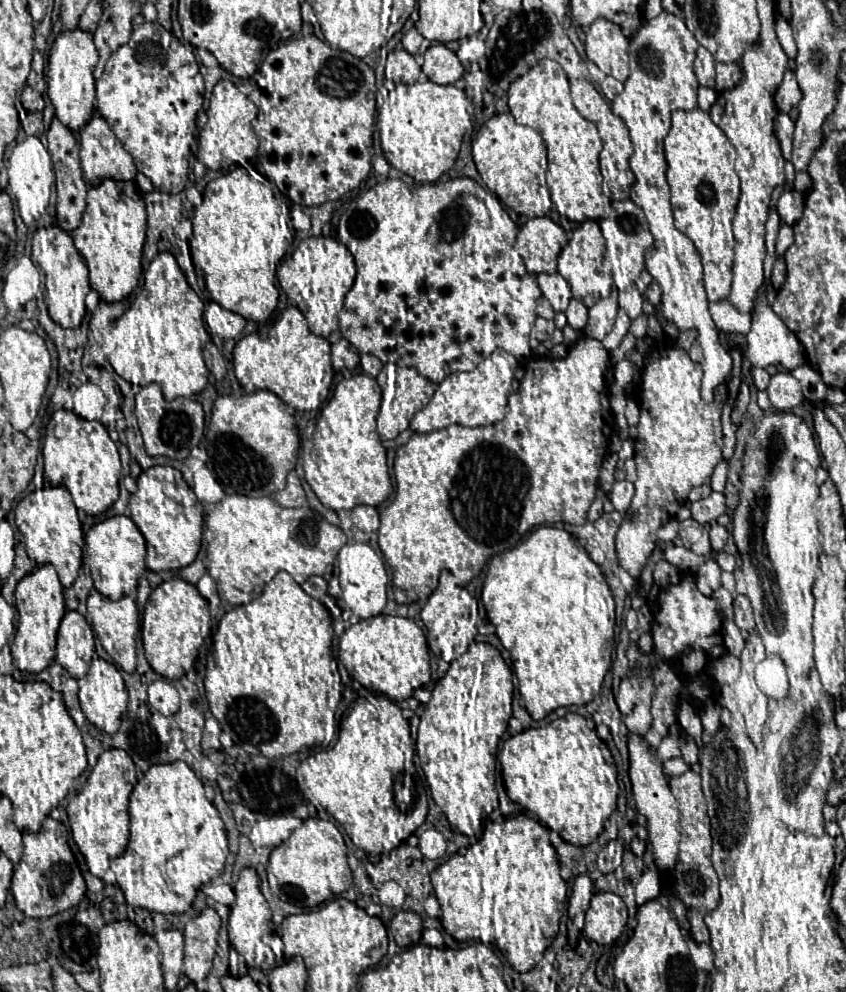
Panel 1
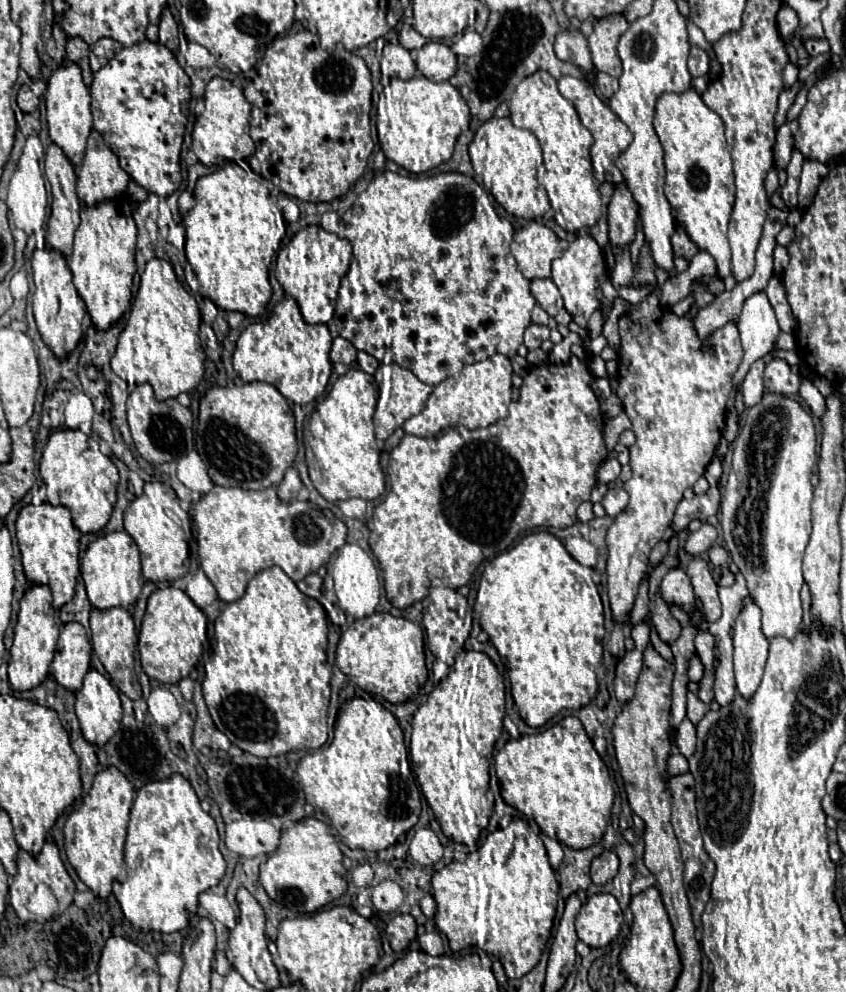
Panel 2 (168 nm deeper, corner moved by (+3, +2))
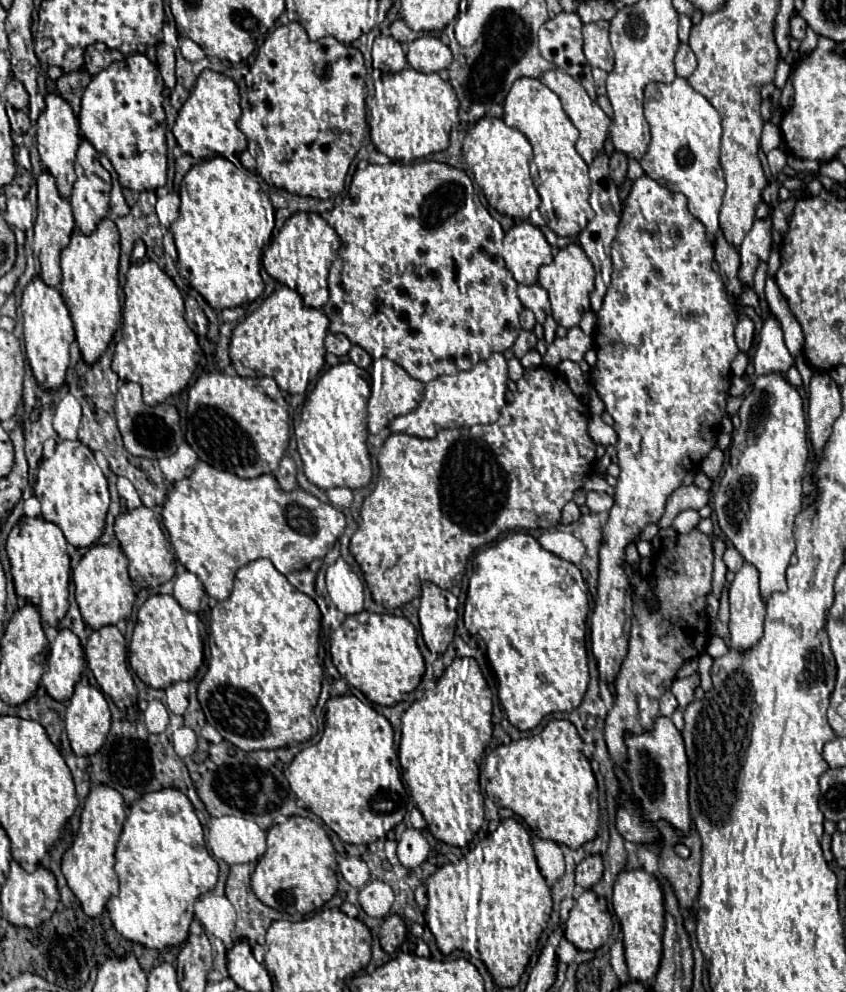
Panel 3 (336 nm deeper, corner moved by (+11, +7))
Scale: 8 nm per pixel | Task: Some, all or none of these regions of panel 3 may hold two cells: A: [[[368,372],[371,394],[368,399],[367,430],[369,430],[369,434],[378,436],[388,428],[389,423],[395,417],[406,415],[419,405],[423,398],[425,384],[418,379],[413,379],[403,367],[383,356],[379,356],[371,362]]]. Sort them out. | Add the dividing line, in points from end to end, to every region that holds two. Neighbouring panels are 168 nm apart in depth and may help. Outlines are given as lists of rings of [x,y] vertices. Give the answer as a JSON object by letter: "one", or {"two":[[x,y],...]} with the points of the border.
{"A":"one"}

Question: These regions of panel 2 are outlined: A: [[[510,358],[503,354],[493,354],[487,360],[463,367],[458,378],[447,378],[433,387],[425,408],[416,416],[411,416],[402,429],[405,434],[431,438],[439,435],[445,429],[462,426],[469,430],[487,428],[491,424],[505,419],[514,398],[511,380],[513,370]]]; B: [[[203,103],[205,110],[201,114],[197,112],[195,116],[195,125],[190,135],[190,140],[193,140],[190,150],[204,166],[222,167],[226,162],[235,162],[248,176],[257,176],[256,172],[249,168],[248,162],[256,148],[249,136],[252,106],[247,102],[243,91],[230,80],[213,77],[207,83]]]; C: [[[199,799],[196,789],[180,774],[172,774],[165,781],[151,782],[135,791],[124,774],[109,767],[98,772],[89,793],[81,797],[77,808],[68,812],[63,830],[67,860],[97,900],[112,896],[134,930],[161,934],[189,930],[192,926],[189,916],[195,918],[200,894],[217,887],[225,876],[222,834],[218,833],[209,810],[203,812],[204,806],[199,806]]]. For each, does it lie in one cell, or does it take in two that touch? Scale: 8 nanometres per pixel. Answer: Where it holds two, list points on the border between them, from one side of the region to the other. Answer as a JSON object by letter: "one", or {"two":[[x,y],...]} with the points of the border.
{"A":"one","B":"one","C":{"two":[[136,791],[129,810],[123,845],[126,877],[111,886],[112,895]]}}

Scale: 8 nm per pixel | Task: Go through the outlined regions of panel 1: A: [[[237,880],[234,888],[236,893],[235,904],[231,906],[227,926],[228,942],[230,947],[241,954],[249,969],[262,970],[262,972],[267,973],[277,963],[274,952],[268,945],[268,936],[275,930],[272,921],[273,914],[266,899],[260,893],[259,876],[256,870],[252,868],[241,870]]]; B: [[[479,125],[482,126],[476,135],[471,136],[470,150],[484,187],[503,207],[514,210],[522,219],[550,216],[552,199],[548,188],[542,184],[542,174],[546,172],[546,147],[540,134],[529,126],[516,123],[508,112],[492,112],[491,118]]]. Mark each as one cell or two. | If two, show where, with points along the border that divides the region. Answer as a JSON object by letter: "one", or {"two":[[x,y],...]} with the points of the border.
{"A":"one","B":"one"}

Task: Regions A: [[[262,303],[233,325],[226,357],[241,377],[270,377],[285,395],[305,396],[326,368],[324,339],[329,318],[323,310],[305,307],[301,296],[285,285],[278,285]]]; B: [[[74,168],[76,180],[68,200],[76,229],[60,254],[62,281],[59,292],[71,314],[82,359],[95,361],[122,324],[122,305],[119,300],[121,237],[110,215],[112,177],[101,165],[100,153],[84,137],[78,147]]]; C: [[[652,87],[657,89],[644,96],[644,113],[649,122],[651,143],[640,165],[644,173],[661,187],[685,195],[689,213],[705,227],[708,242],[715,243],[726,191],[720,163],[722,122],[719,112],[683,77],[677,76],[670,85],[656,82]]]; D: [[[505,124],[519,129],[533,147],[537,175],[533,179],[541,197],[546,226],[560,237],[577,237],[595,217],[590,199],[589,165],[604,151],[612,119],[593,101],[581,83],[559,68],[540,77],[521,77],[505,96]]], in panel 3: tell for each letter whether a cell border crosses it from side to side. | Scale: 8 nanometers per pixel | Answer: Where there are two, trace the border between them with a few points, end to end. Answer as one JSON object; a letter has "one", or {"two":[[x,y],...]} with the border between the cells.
{"A":"one","B":{"two":[[109,215],[106,215],[89,233],[82,232],[76,228]]},"C":"one","D":{"two":[[540,77],[540,80],[556,94],[562,109],[578,130],[574,146],[588,166]]}}

